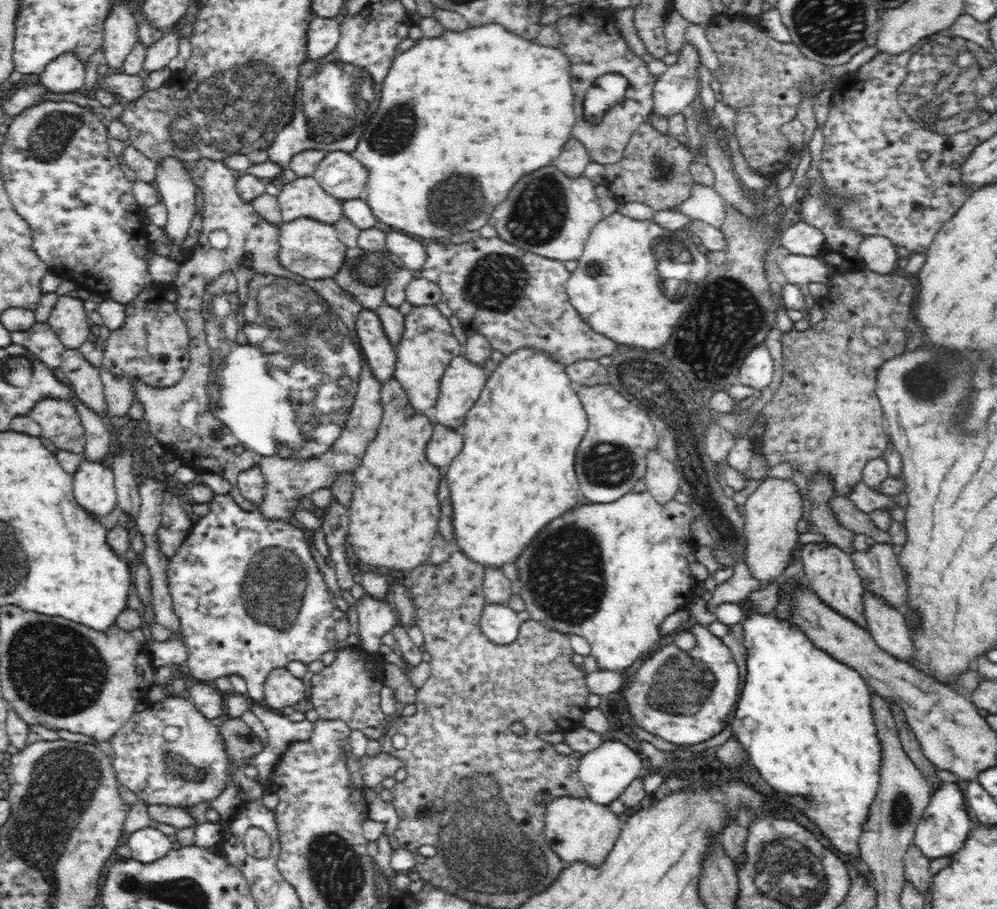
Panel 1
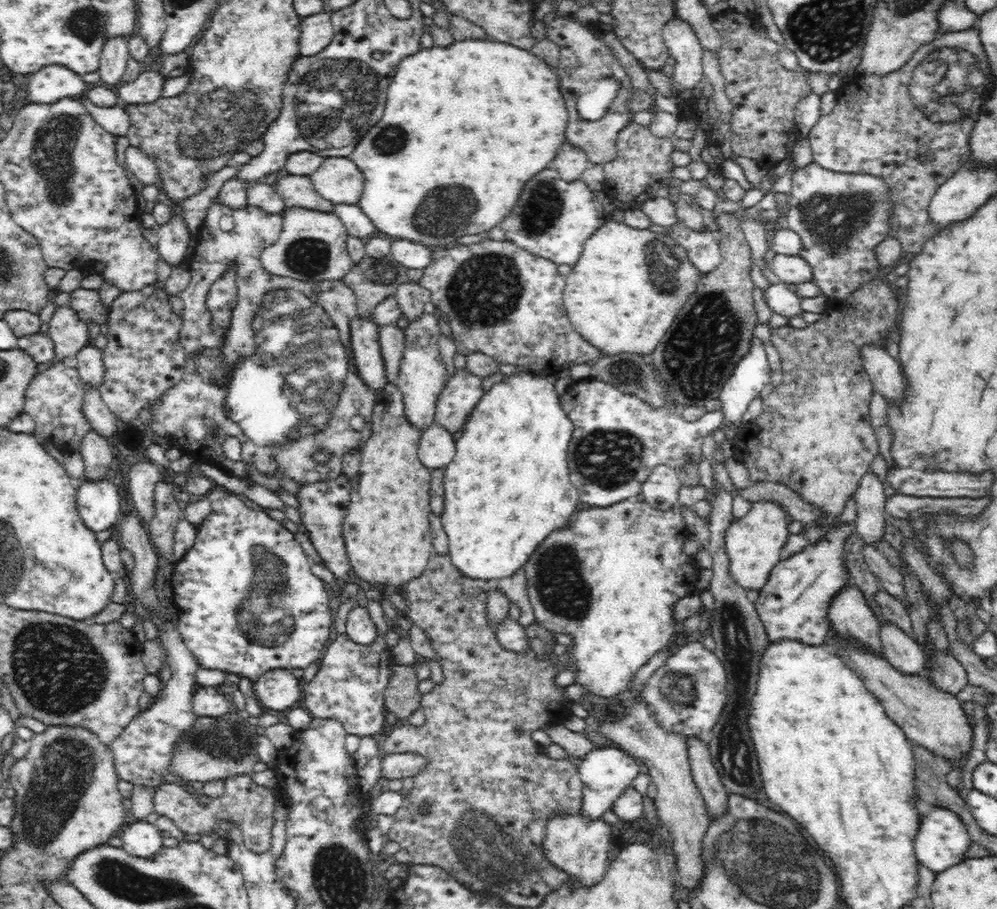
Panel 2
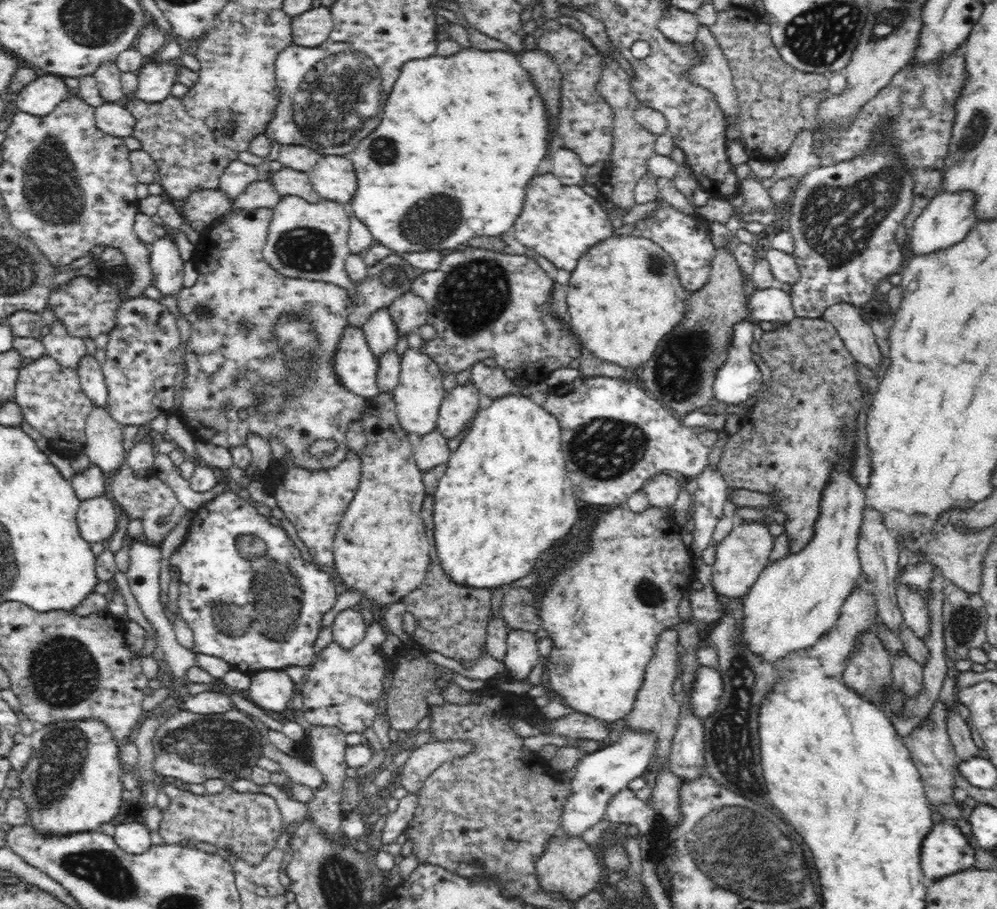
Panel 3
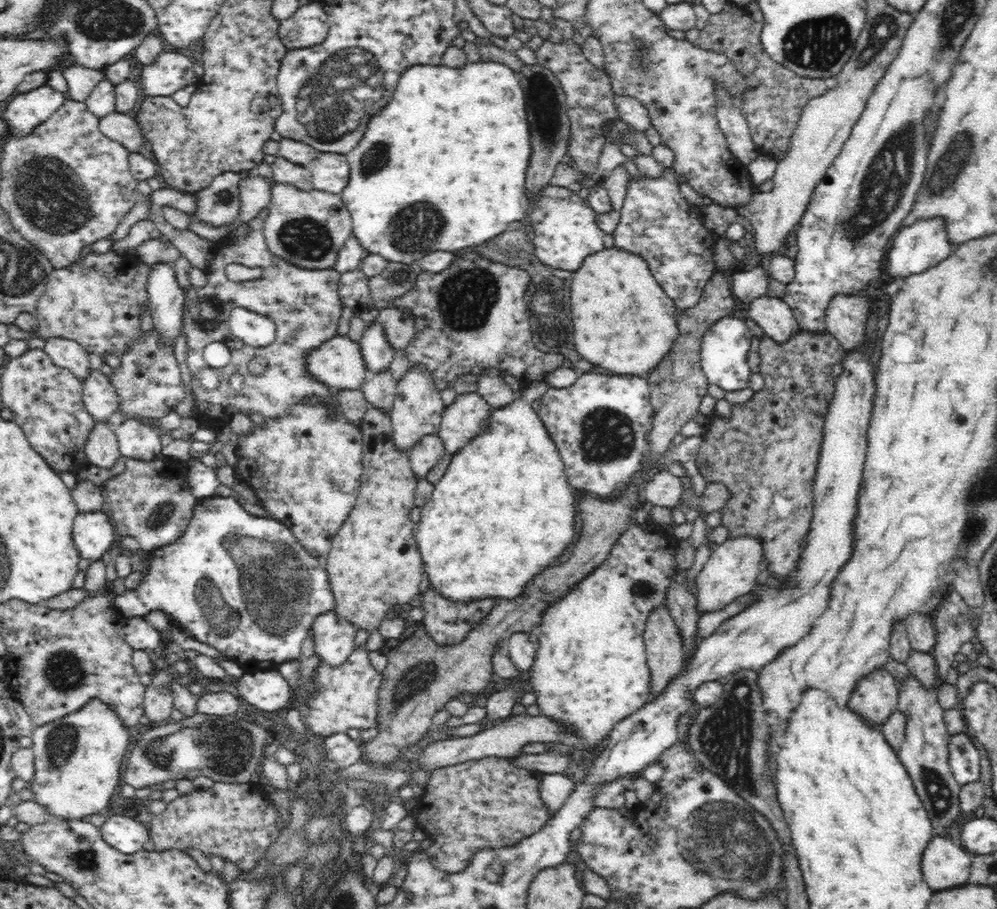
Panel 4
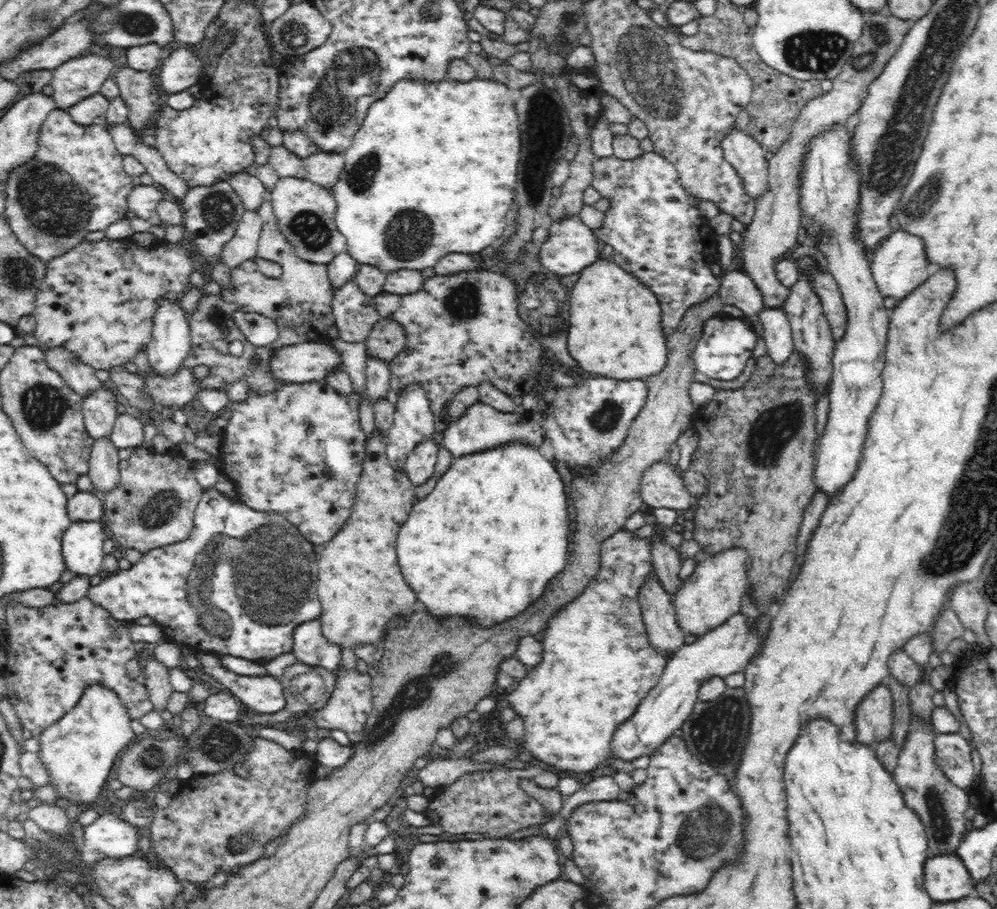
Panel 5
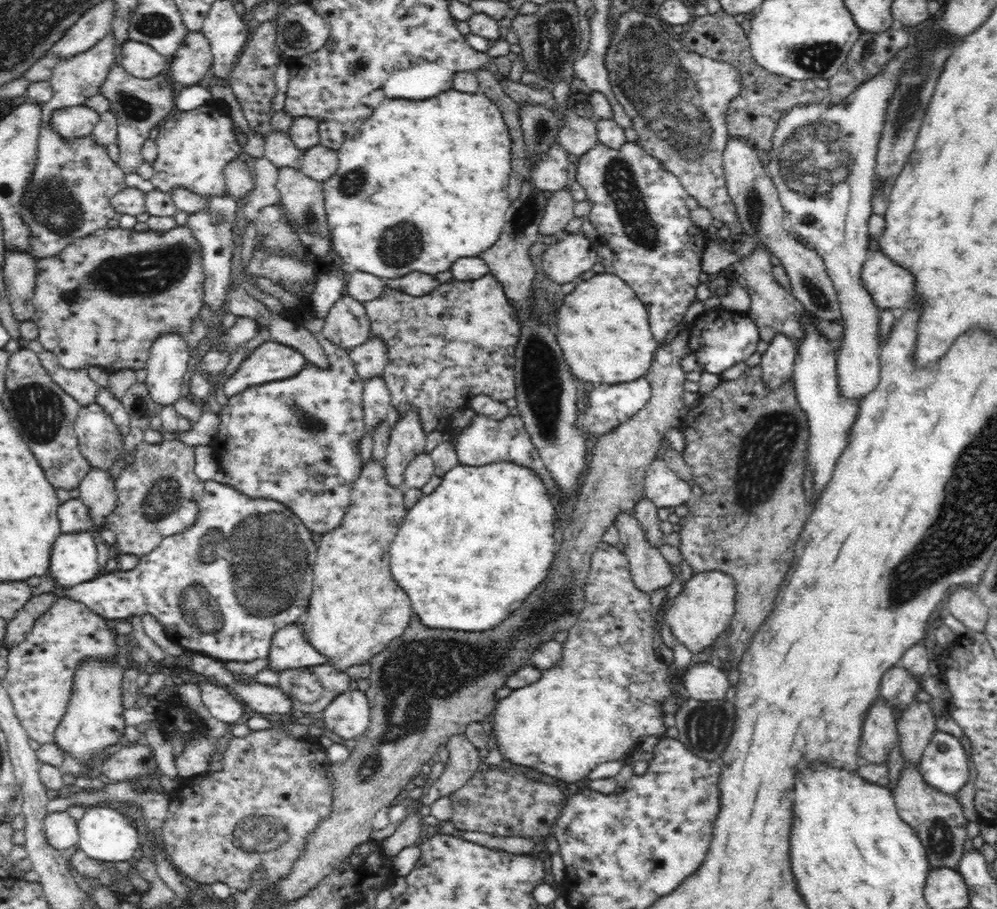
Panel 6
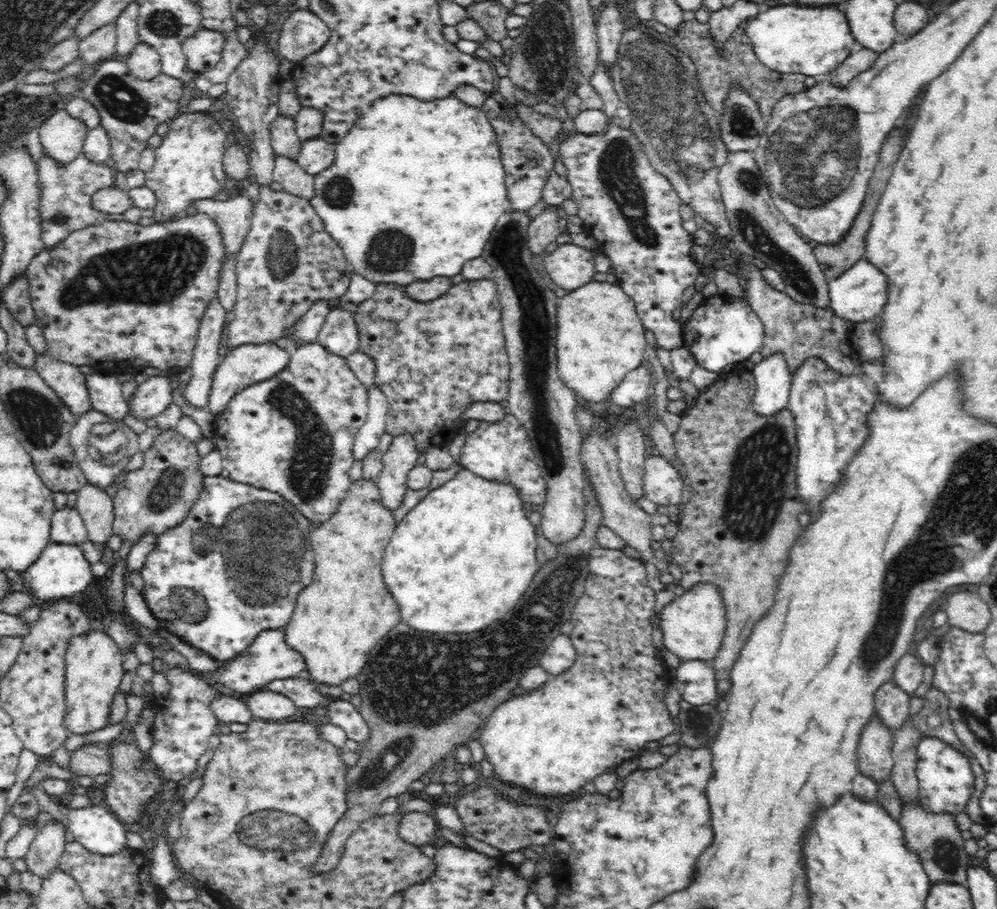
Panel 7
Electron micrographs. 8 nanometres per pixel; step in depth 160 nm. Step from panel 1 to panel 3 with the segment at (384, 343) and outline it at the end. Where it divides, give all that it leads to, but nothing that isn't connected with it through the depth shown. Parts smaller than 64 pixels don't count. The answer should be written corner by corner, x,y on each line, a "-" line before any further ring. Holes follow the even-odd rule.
348,326
344,329
333,356
333,367
338,381
349,392
365,399
371,399
380,393
377,376
378,358
371,351
360,327

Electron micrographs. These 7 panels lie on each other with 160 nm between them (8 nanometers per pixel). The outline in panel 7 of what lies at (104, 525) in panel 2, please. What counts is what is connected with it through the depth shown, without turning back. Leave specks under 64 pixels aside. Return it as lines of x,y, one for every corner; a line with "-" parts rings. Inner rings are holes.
51,542
40,553
39,559
21,572
21,576
24,579
23,585
32,592
32,597
38,603
58,599
76,599
86,586
92,580
95,580
90,571
90,565
86,561
80,545

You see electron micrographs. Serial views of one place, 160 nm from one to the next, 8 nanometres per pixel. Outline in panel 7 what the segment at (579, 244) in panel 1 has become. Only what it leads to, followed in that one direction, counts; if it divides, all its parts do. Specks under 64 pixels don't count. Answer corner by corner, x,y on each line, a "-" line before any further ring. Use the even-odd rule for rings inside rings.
574,244
553,246
543,257
548,279
567,291
588,284
596,274
594,254

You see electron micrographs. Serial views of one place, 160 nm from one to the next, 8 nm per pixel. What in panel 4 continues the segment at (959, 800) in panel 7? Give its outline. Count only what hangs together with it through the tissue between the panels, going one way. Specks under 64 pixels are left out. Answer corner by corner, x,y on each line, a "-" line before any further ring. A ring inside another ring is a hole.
964,733
952,736
948,761
954,778
961,785
974,782
981,776
979,751

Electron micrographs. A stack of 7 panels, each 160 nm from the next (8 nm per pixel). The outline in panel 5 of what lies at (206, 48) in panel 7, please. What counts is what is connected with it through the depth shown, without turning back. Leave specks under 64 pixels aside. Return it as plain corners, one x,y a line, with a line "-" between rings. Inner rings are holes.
190,48
174,50
160,66
158,84
163,92
176,94
200,83
204,64

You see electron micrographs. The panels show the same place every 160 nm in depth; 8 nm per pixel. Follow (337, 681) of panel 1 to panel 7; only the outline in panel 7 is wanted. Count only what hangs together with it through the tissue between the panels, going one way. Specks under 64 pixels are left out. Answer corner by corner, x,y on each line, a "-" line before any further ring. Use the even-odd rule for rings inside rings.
334,699
328,704
324,713
329,723
342,728
348,739
356,741
360,746
370,738
369,725
350,701

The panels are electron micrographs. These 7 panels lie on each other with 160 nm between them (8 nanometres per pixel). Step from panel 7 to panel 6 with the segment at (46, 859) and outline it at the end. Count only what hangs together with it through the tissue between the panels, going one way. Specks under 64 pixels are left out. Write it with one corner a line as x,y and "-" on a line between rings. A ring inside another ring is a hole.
67,811
46,814
44,819
48,844
56,850
66,850
79,842
76,820

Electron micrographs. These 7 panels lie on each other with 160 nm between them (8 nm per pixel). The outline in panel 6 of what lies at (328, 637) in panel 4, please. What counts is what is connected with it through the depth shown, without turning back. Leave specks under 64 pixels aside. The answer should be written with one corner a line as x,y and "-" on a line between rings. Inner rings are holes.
290,624
275,632
271,638
267,659
267,669
277,673
328,662
326,657
305,639
303,628
296,624

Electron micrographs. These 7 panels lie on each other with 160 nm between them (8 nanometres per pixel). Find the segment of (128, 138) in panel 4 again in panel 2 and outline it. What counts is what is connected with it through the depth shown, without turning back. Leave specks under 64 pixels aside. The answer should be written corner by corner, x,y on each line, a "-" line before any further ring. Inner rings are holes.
87,94
76,96
76,99
81,100
92,118
100,125
103,126
110,134
114,136
125,136
127,130
130,128
130,115
123,109
122,104
114,105
111,107
97,107
90,102

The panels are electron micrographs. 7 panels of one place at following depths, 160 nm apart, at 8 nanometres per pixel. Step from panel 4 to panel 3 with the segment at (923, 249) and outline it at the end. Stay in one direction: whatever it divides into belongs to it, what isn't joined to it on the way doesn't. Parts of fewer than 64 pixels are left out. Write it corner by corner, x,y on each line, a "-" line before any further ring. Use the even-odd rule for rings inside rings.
969,190
962,192
939,192
932,197
926,208
916,217
915,223
908,231
908,252
914,256
930,255
934,252
951,248
960,243
978,222
975,216
975,196

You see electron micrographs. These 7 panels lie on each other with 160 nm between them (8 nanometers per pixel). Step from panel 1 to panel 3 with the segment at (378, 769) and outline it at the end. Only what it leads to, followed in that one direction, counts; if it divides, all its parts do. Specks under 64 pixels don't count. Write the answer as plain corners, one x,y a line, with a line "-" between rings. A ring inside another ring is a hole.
448,740
448,742
432,741
414,750
408,761
398,773
399,783
408,793
418,793
424,780
435,772
442,764
466,757
473,752
475,745
470,740

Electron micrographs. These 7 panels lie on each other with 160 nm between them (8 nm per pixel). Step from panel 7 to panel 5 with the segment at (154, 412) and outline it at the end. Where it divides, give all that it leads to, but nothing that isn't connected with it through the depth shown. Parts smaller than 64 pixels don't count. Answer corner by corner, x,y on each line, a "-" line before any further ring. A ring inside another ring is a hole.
156,300
156,315
147,344
150,369
164,378
183,367
190,350
190,331
186,313
178,300

